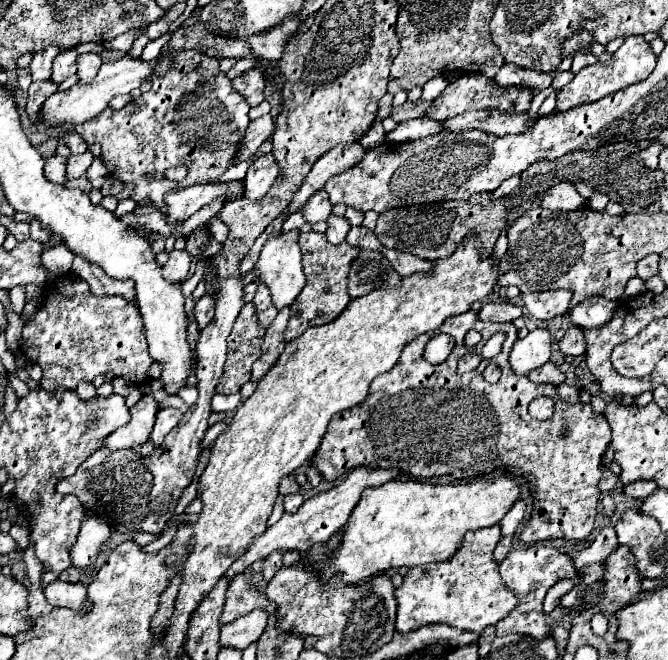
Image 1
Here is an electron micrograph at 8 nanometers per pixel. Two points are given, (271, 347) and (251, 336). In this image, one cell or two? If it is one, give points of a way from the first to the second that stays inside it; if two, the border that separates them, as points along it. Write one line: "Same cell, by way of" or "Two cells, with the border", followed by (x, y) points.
Two cells, with the border (251, 380), (252, 366), (262, 355), (261, 347), (265, 329)

